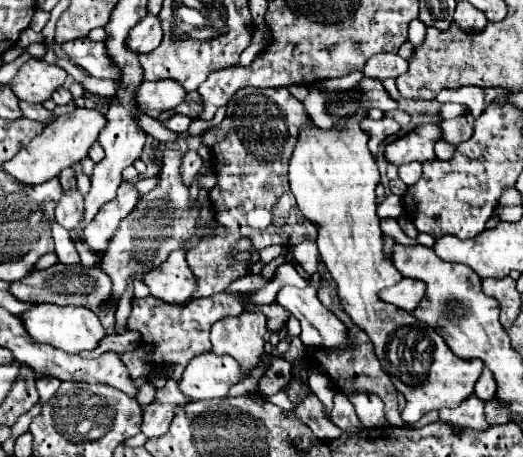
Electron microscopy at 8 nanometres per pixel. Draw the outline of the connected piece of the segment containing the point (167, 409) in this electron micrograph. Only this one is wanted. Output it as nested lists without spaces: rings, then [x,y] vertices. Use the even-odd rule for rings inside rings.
[[[167,379],[163,387],[157,389],[155,399],[147,405],[143,411],[143,425],[141,431],[151,437],[161,437],[169,431],[169,423],[175,415],[177,407],[183,407],[189,403],[189,397],[181,393],[177,379]]]

